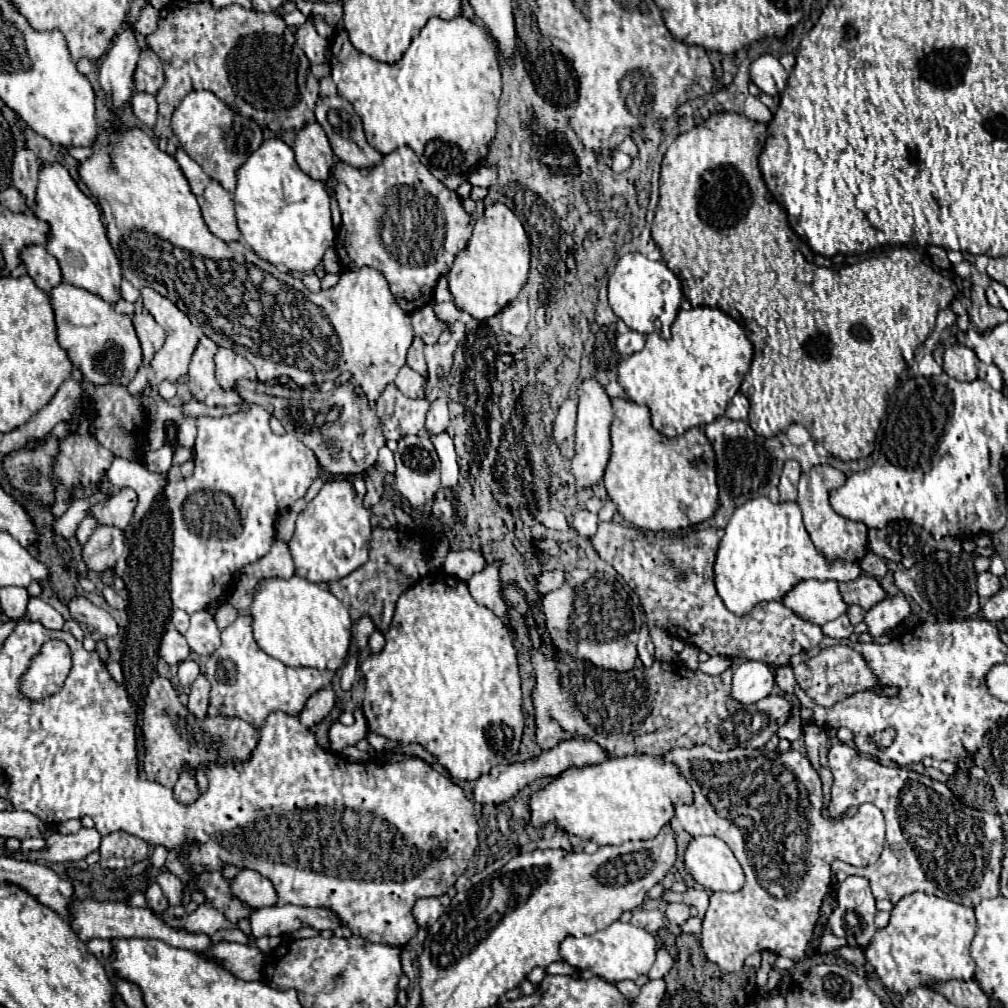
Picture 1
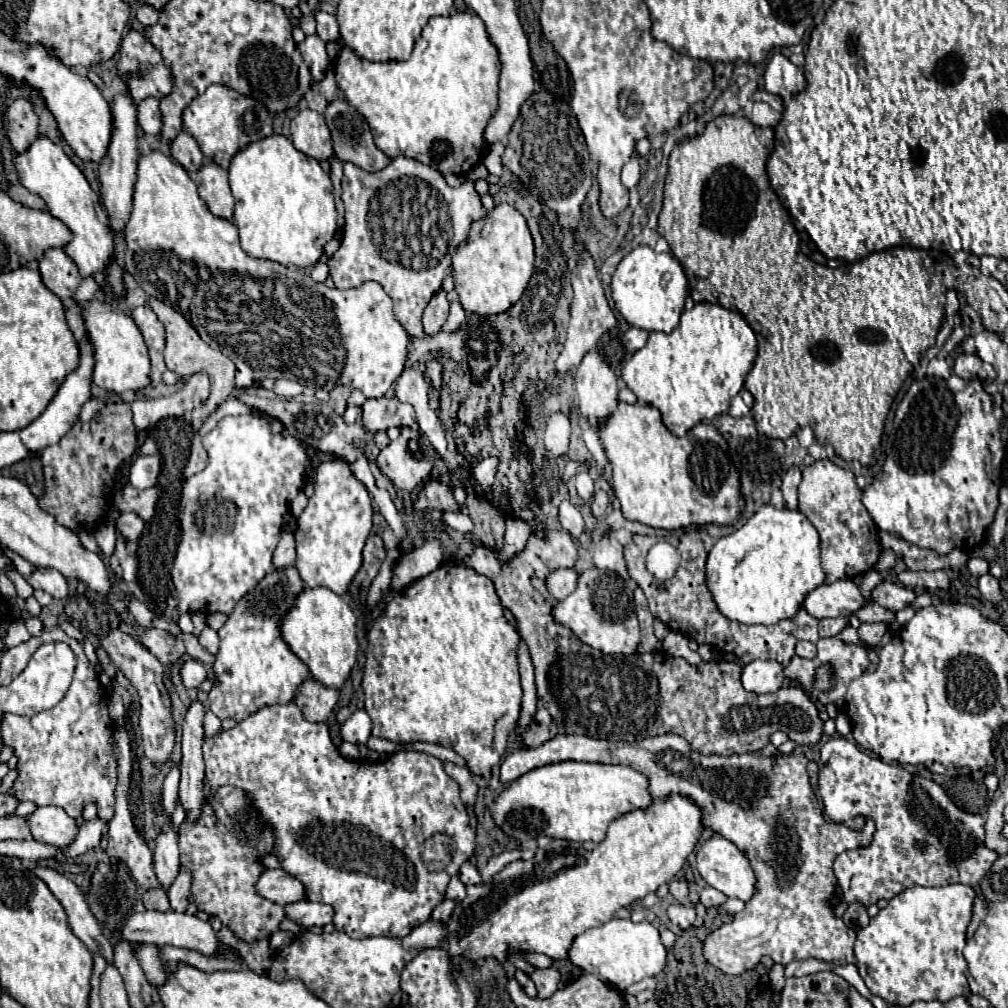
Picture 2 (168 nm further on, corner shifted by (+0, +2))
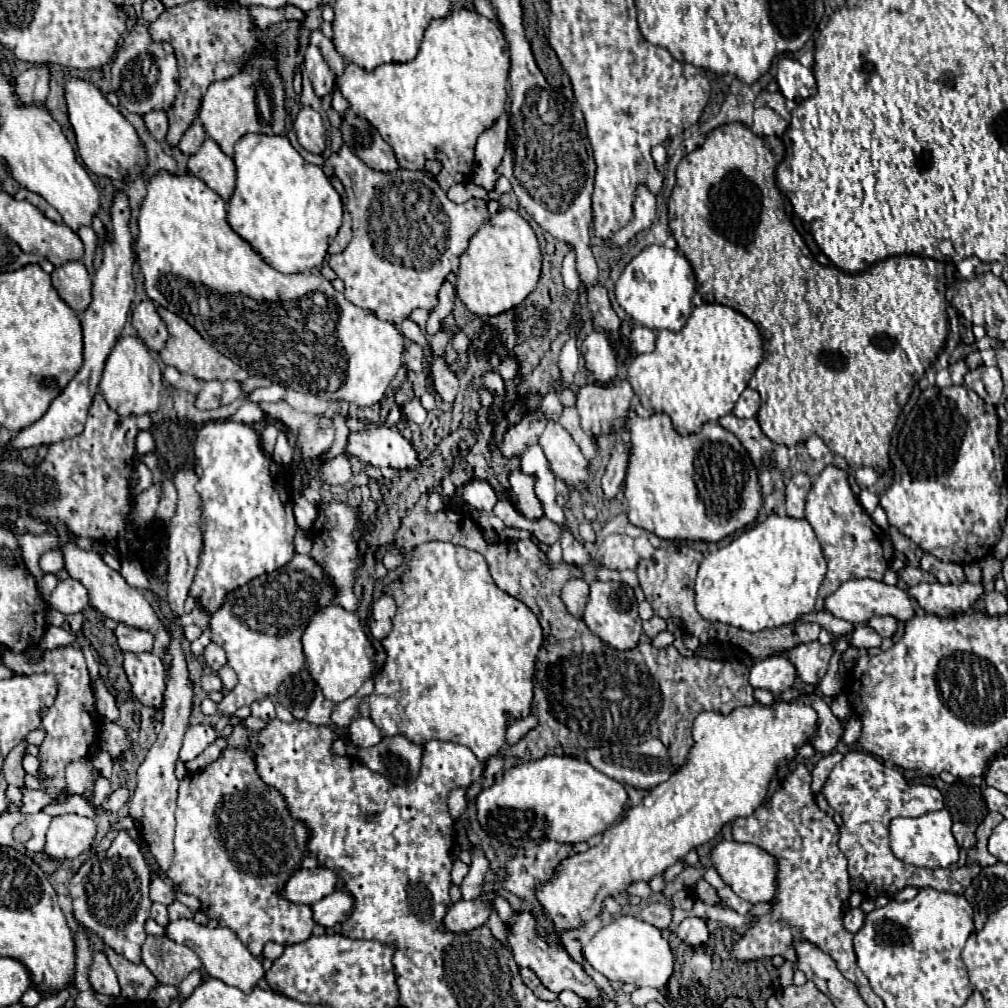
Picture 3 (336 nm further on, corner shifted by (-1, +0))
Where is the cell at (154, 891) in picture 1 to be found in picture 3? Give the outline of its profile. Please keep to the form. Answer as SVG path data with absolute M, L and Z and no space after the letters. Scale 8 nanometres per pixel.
M154 903L150 915L152 915L152 919L154 919L158 925L166 925L166 923L168 923L168 911L166 911L166 907L164 907L162 903Z

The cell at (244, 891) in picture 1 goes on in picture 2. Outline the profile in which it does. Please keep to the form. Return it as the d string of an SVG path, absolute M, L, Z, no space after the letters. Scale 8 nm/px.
M267 869L257 883L257 891L261 897L277 905L289 905L289 903L301 901L307 893L305 885L297 877L281 869Z

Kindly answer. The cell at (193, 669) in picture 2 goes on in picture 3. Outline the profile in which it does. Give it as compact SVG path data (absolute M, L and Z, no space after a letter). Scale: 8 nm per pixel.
M212 673L212 675L202 675L200 687L202 687L206 693L210 693L210 691L220 691L220 689L222 689L222 681L220 681L220 677L218 677L216 673Z

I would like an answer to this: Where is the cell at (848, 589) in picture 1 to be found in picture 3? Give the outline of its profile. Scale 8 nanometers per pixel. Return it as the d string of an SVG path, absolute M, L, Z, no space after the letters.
M920 583L908 589L910 597L926 613L938 617L954 617L970 609L970 605L982 595L982 585L942 585L942 583Z

